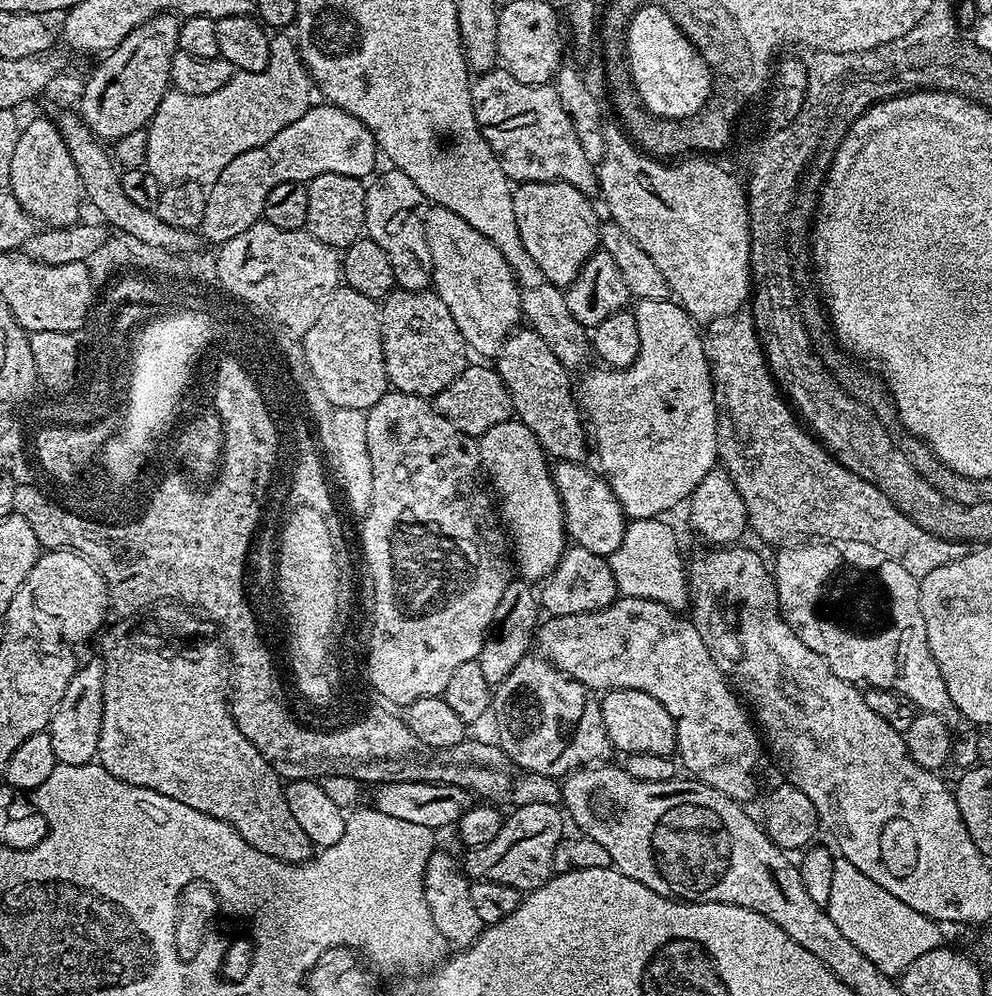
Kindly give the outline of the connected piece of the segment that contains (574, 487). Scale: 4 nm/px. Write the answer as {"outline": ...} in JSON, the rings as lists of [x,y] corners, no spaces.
{"outline":[[[561,460],[555,465],[552,480],[556,483],[564,511],[564,531],[575,547],[609,558],[622,545],[629,521],[607,479],[599,471],[591,472],[586,465],[574,460]]]}

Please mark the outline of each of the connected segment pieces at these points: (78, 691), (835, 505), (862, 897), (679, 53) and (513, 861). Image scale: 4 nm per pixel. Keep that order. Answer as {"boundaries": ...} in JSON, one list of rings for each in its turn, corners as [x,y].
{"boundaries":[[[[99,659],[88,660],[77,667],[76,672],[70,678],[58,706],[52,712],[46,731],[50,734],[50,743],[54,750],[54,758],[57,764],[66,766],[82,766],[93,763],[97,759],[98,738],[102,730],[102,690],[104,689],[104,665]]],[[[741,310],[735,316],[729,316],[717,328],[720,329],[706,340],[708,369],[712,375],[716,403],[716,454],[719,463],[730,474],[738,494],[742,494],[751,531],[756,531],[770,546],[780,546],[780,536],[792,536],[792,532],[803,532],[804,535],[823,533],[824,536],[852,532],[854,542],[872,540],[870,546],[880,544],[880,551],[886,560],[906,566],[906,570],[917,578],[968,555],[969,545],[938,538],[930,534],[930,530],[922,530],[922,526],[898,510],[898,506],[894,506],[894,502],[890,502],[890,498],[886,498],[878,486],[854,474],[835,456],[825,455],[823,472],[816,461],[816,451],[821,451],[822,445],[807,427],[802,426],[797,413],[768,369],[768,357],[764,354],[753,313]]],[[[843,858],[837,859],[834,866],[834,882],[830,882],[830,902],[826,905],[826,911],[834,922],[834,926],[838,926],[838,930],[842,930],[842,934],[846,934],[846,938],[850,938],[850,942],[854,942],[854,946],[865,957],[874,966],[878,966],[878,970],[882,974],[893,978],[903,974],[910,966],[910,962],[914,962],[914,958],[922,958],[922,954],[941,947],[942,944],[942,940],[940,940],[941,925],[937,921],[918,914],[918,910],[910,910],[910,906],[906,906],[906,902],[898,902],[898,898],[894,898],[894,894],[890,894],[890,890],[882,890],[882,886],[878,886],[878,882],[866,878],[866,874],[862,874],[862,870],[858,870],[858,866],[854,866],[849,860]]],[[[649,4],[640,8],[632,16],[626,34],[627,67],[631,70],[636,92],[645,108],[651,110],[655,116],[662,118],[690,117],[704,108],[712,92],[712,71],[688,38],[681,32],[681,28],[674,23],[668,12],[661,7]]],[[[554,804],[522,805],[517,807],[511,814],[513,816],[509,815],[505,819],[502,830],[498,830],[498,835],[491,842],[486,842],[482,846],[471,849],[467,853],[468,857],[463,857],[462,867],[473,881],[489,880],[490,882],[498,882],[506,886],[514,886],[521,894],[527,894],[552,879],[555,866],[555,850],[566,836],[566,832],[564,832],[566,816]]]]}

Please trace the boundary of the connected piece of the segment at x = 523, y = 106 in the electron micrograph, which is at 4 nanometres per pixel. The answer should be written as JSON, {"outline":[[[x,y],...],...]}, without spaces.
{"outline":[[[496,66],[491,71],[479,73],[471,85],[474,118],[482,138],[486,138],[490,150],[494,150],[509,180],[517,185],[563,182],[585,194],[597,191],[597,169],[588,161],[589,153],[582,146],[560,95],[551,83],[518,82],[514,74]]]}

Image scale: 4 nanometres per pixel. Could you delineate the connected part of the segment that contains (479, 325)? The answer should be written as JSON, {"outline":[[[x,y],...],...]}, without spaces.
{"outline":[[[429,207],[426,238],[432,259],[431,287],[446,302],[446,310],[450,310],[450,318],[454,318],[454,326],[458,326],[469,349],[480,358],[495,357],[522,320],[520,287],[508,282],[514,274],[506,258],[490,238],[478,234],[470,222],[445,208]]]}

